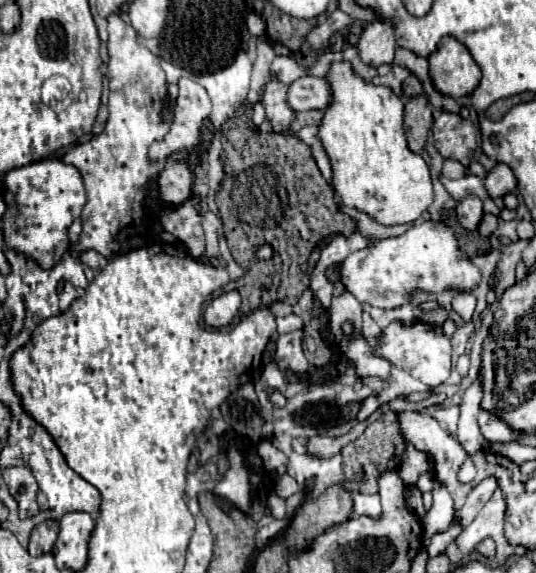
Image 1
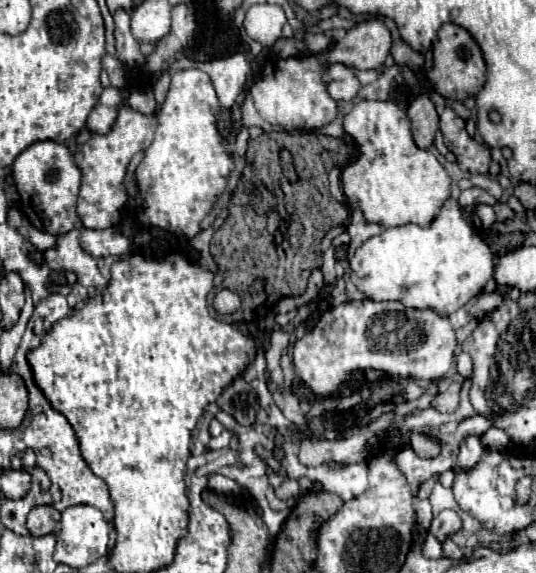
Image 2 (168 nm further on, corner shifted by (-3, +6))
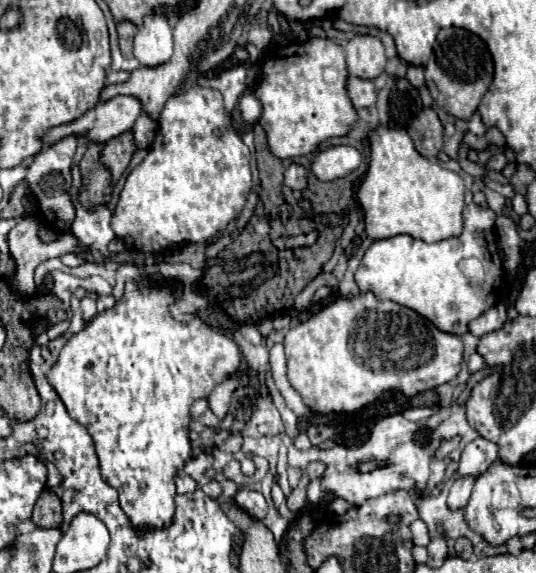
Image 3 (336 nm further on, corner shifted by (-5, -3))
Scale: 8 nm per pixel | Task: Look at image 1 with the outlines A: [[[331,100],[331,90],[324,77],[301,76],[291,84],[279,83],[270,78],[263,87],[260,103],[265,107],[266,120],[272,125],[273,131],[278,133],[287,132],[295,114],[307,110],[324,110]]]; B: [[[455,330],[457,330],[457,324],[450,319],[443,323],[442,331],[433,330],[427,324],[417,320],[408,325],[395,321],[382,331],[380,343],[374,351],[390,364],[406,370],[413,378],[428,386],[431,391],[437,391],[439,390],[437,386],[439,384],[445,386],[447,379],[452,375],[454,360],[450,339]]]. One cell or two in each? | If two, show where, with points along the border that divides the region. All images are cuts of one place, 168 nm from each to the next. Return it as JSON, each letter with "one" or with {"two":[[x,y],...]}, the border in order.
{"A":{"two":[[288,85],[285,101],[296,112]]},"B":"one"}

